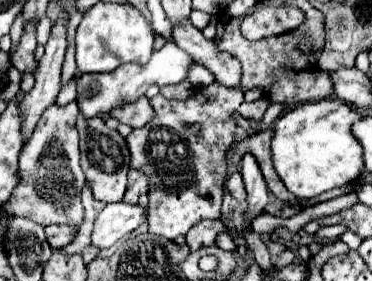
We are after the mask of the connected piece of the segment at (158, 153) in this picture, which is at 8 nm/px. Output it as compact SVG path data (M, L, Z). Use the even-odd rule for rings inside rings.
M212 82L206 88L198 88L188 100L168 100L162 94L156 94L150 100L154 108L154 118L148 122L144 128L132 130L130 136L126 138L132 162L130 166L134 170L142 170L148 178L148 232L156 236L164 236L168 240L176 240L178 236L186 234L192 226L206 218L220 218L220 206L222 206L222 184L226 180L226 160L224 152L228 146L234 142L234 120L232 112L240 112L244 118L252 120L262 120L268 102L260 98L258 102L248 104L244 100L244 92L240 88L228 88L222 86L220 82ZM190 126L200 126L200 132L194 134Z

